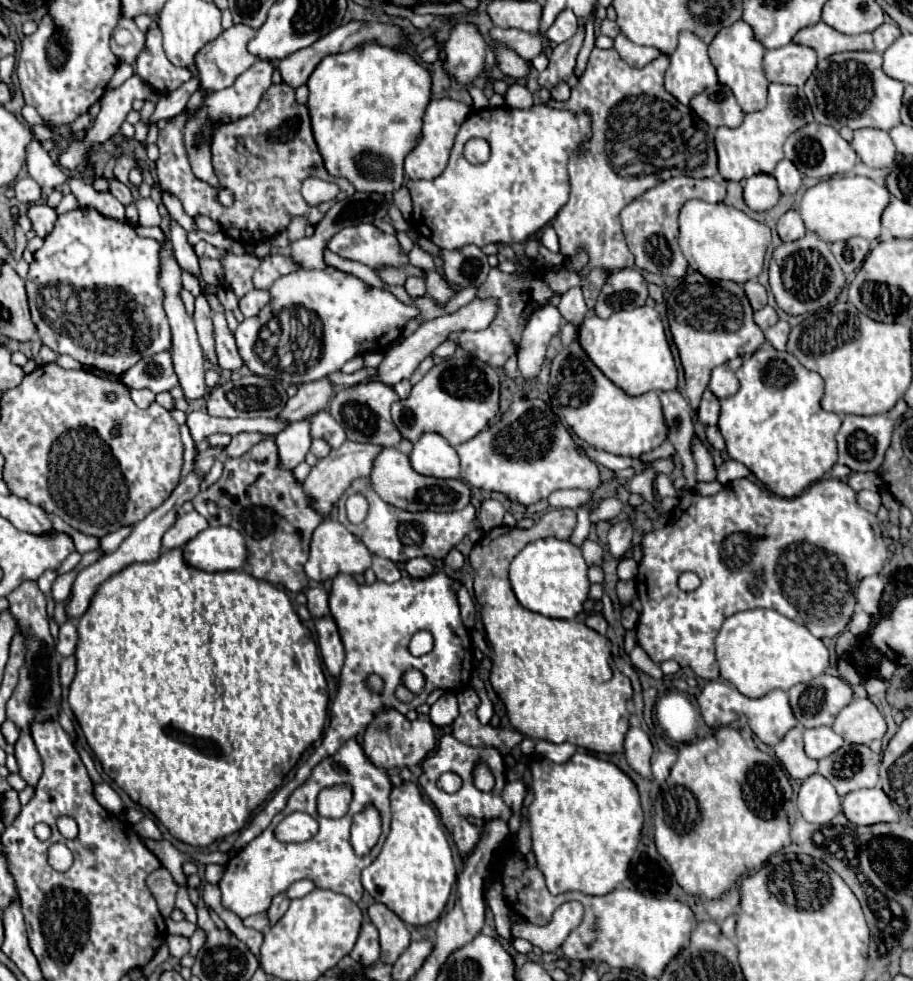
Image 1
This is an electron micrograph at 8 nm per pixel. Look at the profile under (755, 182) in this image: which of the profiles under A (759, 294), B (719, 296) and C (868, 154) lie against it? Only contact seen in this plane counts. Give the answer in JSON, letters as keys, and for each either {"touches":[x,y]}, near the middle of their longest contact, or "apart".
{"A":"apart","B":"apart","C":"apart"}

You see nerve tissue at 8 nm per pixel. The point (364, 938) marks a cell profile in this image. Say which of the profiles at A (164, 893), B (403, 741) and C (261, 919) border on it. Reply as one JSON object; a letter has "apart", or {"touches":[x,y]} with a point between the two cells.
{"A":"apart","B":"apart","C":"apart"}

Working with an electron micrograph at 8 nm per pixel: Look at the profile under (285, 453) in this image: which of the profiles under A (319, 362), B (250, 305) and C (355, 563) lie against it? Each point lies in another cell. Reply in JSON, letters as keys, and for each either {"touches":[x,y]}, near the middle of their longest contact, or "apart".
{"A":"apart","B":"apart","C":"apart"}

